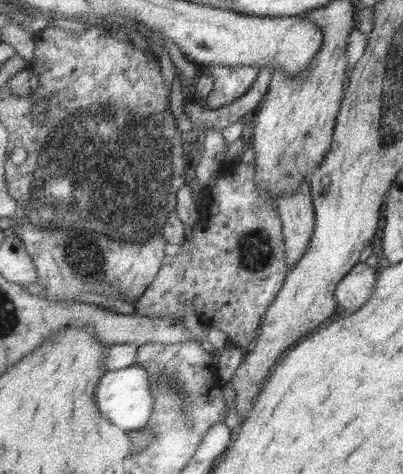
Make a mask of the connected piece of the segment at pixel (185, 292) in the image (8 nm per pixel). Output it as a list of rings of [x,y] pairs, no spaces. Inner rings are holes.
[[[225,160],[219,165],[218,173],[211,186],[201,190],[201,202],[197,205],[198,219],[191,227],[188,253],[177,252],[173,262],[189,264],[181,278],[157,276],[137,298],[134,312],[151,318],[183,318],[183,309],[188,302],[193,306],[196,318],[215,326],[227,336],[227,343],[248,349],[258,336],[258,328],[266,308],[273,302],[277,291],[290,269],[285,260],[282,224],[275,207],[261,200],[256,183],[256,166],[253,162],[236,163]]]

